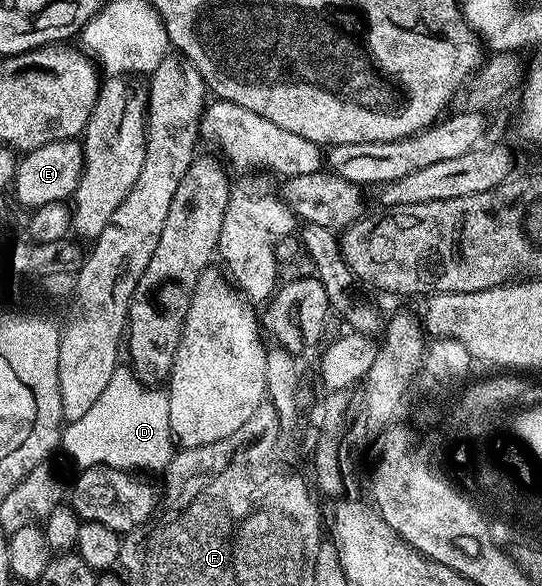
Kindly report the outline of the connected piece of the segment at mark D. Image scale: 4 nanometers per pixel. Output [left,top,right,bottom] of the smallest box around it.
[61,365,176,472]

